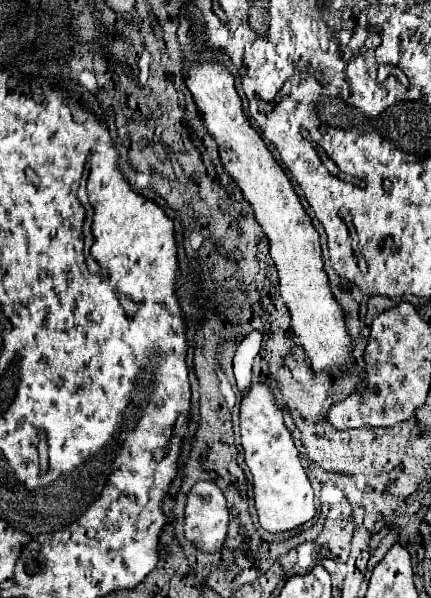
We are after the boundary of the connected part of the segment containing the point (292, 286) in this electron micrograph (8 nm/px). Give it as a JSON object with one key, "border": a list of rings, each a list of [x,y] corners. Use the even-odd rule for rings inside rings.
{"border":[[[182,17],[180,19],[180,29],[178,29],[178,39],[184,45],[184,55],[188,59],[186,63],[186,85],[194,95],[194,101],[206,121],[208,131],[216,137],[218,147],[220,147],[220,157],[222,163],[226,167],[226,171],[236,179],[236,183],[240,185],[244,199],[248,199],[248,203],[254,207],[256,211],[256,219],[258,223],[264,227],[264,233],[268,235],[270,241],[270,255],[276,263],[278,275],[280,275],[280,295],[284,297],[286,307],[290,309],[292,315],[292,329],[300,341],[300,345],[304,347],[306,355],[312,361],[312,369],[314,371],[322,371],[322,369],[334,369],[334,375],[342,375],[344,367],[350,363],[350,337],[344,325],[344,313],[342,309],[336,305],[336,299],[330,293],[328,287],[328,277],[326,271],[322,267],[322,253],[320,253],[320,235],[316,231],[316,227],[312,225],[312,219],[308,217],[308,213],[304,211],[288,175],[282,171],[282,167],[274,161],[272,153],[268,151],[266,143],[262,141],[260,133],[250,127],[248,119],[243,111],[242,101],[234,89],[234,77],[216,63],[196,63],[196,51],[194,51],[194,43],[190,37],[190,23]]]}

